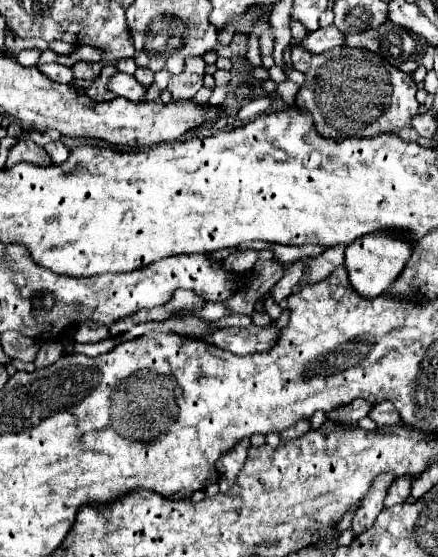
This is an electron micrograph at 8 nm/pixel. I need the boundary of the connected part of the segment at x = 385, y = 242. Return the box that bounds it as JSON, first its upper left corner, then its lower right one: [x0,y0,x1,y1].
[345,233,413,297]

